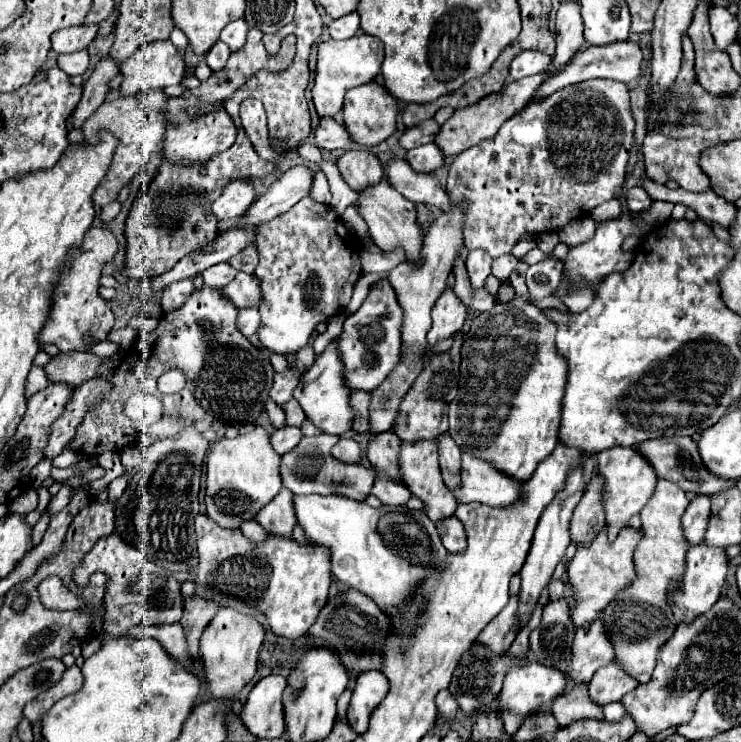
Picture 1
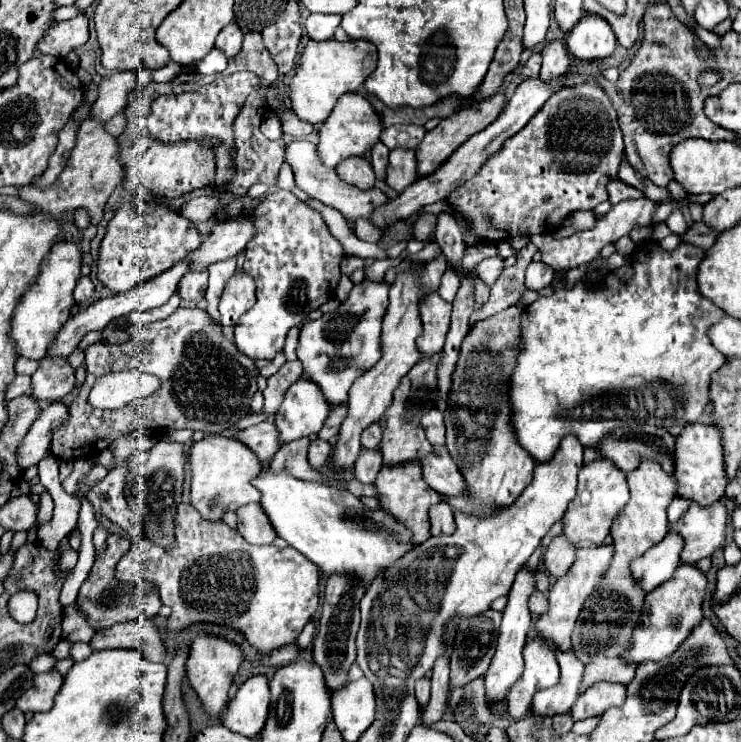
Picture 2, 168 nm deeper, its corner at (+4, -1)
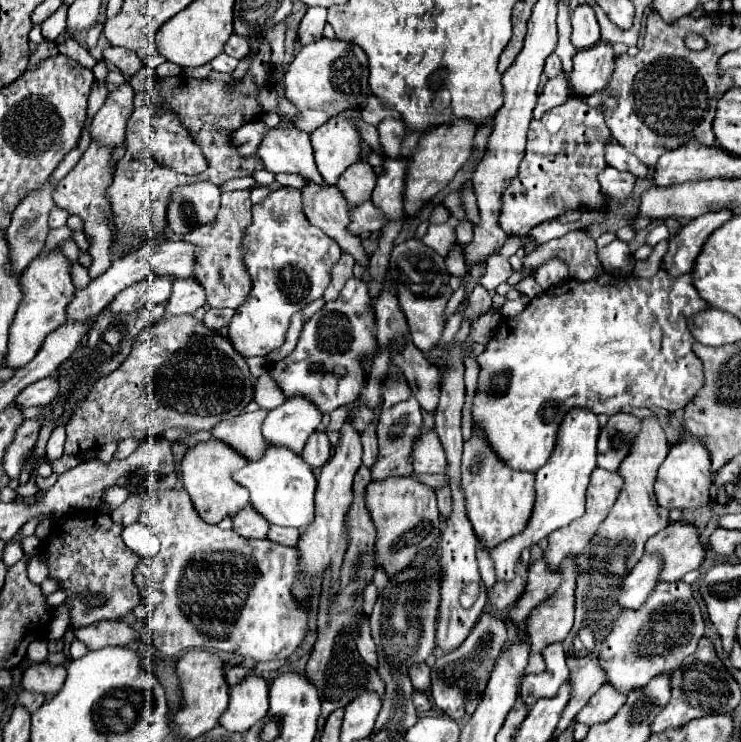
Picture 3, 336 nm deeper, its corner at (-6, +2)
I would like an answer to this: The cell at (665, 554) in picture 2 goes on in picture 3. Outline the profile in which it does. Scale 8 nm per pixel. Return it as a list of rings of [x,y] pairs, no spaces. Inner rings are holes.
[[[644,554],[642,560],[626,576],[620,594],[616,598],[616,604],[622,610],[640,608],[650,596],[650,592],[656,588],[660,570],[662,570],[662,560],[656,554]]]

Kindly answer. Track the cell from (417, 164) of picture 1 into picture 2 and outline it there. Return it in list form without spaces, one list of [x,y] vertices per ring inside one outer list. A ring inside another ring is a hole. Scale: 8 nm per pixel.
[[[392,149],[390,163],[388,163],[388,177],[386,183],[402,193],[418,179],[418,159],[412,149]]]

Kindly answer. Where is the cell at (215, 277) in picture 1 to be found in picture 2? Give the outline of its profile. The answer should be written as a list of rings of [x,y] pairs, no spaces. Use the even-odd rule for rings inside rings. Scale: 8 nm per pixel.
[[[192,271],[186,273],[180,281],[180,297],[184,301],[200,301],[204,297],[208,283],[208,271]]]

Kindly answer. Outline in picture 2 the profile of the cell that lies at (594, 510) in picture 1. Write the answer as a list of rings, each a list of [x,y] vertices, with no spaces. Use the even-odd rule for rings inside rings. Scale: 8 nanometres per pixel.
[[[558,535],[552,539],[552,543],[546,549],[544,565],[552,577],[560,577],[570,569],[574,559],[576,559],[576,545],[568,543],[564,535]]]

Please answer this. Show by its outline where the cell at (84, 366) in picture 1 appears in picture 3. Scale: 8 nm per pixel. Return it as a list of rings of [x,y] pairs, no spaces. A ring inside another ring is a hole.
[[[42,378],[42,380],[34,382],[32,386],[26,386],[16,396],[14,404],[18,404],[18,408],[42,406],[42,404],[48,404],[50,400],[54,400],[56,394],[58,394],[58,382],[54,378]]]

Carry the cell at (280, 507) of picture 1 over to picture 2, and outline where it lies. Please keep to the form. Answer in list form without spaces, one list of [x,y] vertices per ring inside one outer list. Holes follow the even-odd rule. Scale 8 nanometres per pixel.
[[[260,503],[244,505],[236,511],[236,515],[238,515],[238,533],[244,539],[248,539],[248,543],[270,545],[278,537],[268,515],[264,515],[264,509],[260,507]]]

